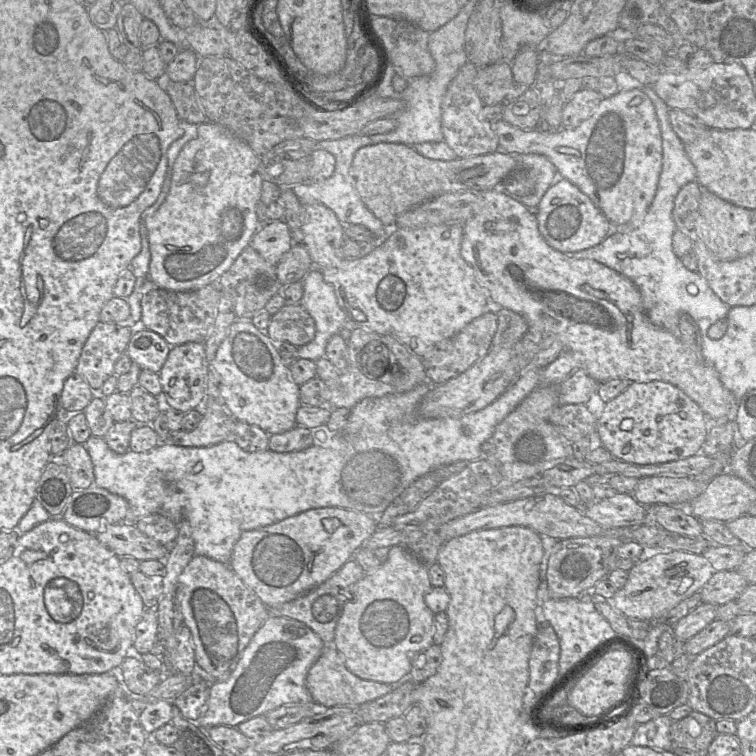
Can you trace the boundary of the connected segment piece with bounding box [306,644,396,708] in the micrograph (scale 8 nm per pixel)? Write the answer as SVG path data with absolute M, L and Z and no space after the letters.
M327 644L318 660L310 668L306 678L307 688L320 708L335 706L359 707L374 701L396 688L396 684L385 684L364 680L353 674L346 666L345 658L332 644Z

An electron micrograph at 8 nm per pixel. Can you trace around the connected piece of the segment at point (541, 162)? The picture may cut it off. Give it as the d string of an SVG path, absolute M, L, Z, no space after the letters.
M540 154L516 155L520 166L526 168L536 181L535 191L527 196L513 197L529 209L537 210L544 194L551 187L553 179L559 175L556 167L545 156Z

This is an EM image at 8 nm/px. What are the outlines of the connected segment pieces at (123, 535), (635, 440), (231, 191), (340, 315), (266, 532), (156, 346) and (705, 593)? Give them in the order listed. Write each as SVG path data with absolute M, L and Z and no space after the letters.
M132 522L111 524L95 533L100 543L117 556L132 556L139 561L165 560L168 549L143 534Z
M650 381L650 382L632 382L631 385L629 385L625 391L623 391L616 398L606 403L601 416L597 419L596 432L598 433L602 441L602 446L604 446L607 450L609 450L611 454L615 457L615 459L633 464L648 465L648 464L660 464L660 463L685 459L700 453L702 445L709 432L709 429L707 427L706 417L702 409L680 388L665 381Z
M214 122L198 125L198 135L181 149L176 158L170 190L160 208L146 221L150 264L148 278L158 287L174 291L193 291L219 281L260 228L256 205L260 201L263 179L260 160L252 148L229 130Z
M312 268L302 280L304 293L302 305L315 321L315 338L299 347L298 359L317 361L326 355L326 347L332 336L340 333L345 339L348 330L348 316L338 304L334 288L325 281L317 268Z
M310 509L241 534L230 559L231 569L268 606L277 606L328 580L378 529L376 518L348 509Z
M137 327L131 336L126 353L142 370L158 373L170 350L171 346L159 334Z
M736 570L715 572L699 591L701 602L720 606L736 601L747 586L746 579Z

